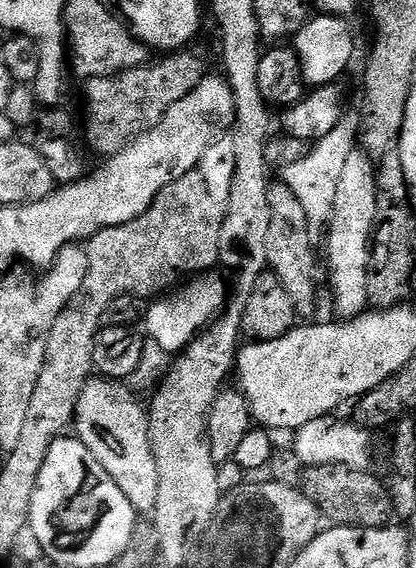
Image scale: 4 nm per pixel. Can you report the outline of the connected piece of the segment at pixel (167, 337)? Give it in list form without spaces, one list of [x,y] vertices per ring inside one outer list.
[[[209,271],[204,275],[194,276],[172,295],[158,296],[146,308],[143,329],[150,342],[153,340],[163,352],[176,355],[187,348],[221,316],[227,305],[225,281],[221,277],[216,277],[215,274],[216,272]]]

